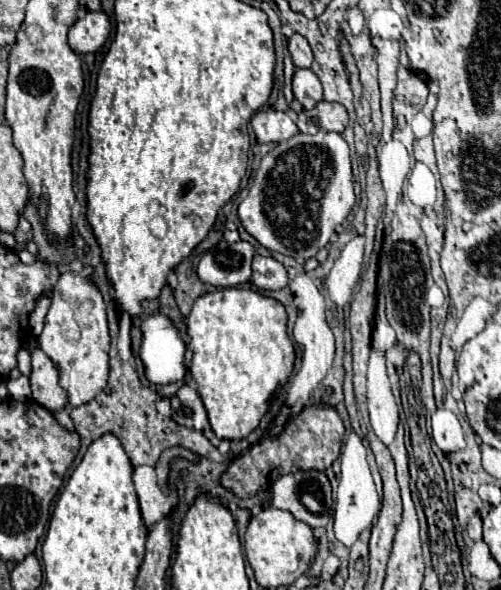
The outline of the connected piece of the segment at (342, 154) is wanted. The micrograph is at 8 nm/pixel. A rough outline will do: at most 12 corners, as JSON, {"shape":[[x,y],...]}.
{"shape":[[297,133],[259,165],[239,217],[297,261],[355,205],[349,145]]}

